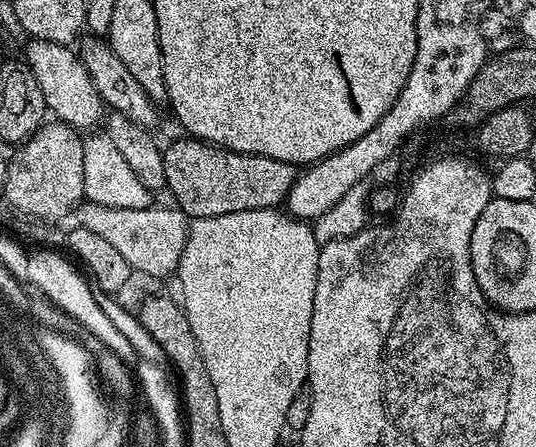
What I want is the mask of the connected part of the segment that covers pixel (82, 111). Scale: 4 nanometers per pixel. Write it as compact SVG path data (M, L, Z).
M30 39L25 43L24 60L32 75L36 75L36 83L40 86L40 95L44 95L47 110L59 122L70 125L77 131L85 131L93 125L101 126L104 121L104 106L96 87L92 85L92 75L84 67L77 52L69 45L51 41Z

